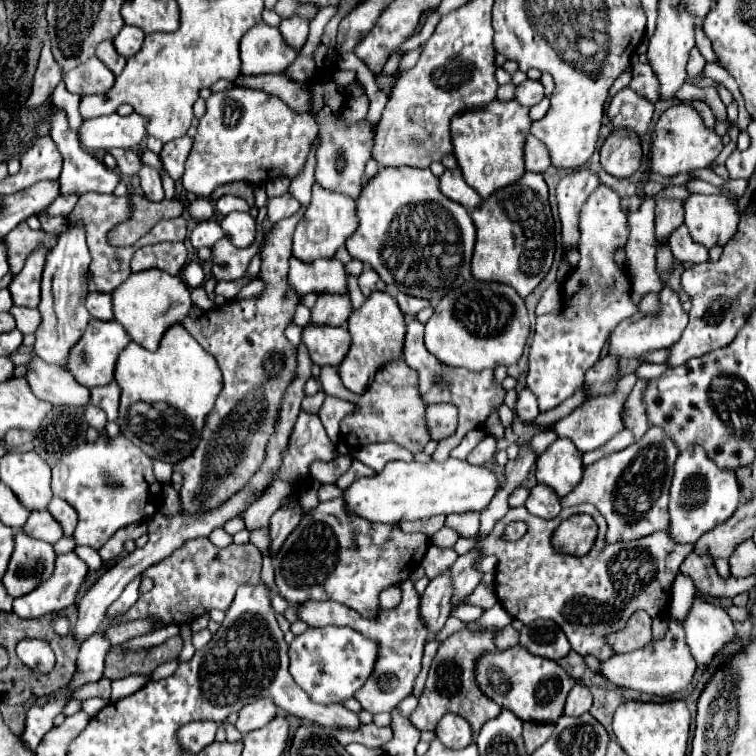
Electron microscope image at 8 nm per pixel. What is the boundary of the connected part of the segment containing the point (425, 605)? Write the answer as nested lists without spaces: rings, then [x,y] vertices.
[[[443,571],[439,577],[435,577],[425,593],[421,595],[421,619],[425,619],[425,627],[429,627],[429,637],[435,637],[449,617],[449,599],[451,599],[451,579],[449,571]]]

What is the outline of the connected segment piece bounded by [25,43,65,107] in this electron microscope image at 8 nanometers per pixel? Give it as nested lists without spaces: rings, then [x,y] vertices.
[[[45,43],[43,51],[41,51],[41,59],[39,59],[39,67],[35,71],[35,83],[31,89],[31,95],[27,99],[27,107],[37,107],[47,103],[47,99],[51,97],[53,89],[63,81],[63,69],[59,67],[59,63],[55,61],[53,53],[51,53],[51,45]]]

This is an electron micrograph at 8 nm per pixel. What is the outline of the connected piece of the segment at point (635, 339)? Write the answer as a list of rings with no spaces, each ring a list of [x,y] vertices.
[[[663,287],[659,291],[659,313],[645,315],[645,313],[637,311],[635,315],[631,315],[629,319],[623,319],[613,329],[611,339],[609,339],[609,355],[621,355],[621,357],[633,359],[645,351],[665,349],[669,345],[677,343],[677,339],[681,339],[681,333],[685,331],[685,327],[687,327],[687,313],[683,311],[677,293],[671,287]]]

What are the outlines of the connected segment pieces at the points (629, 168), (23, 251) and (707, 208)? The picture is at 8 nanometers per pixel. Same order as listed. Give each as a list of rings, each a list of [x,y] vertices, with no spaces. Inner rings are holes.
[[[611,131],[601,147],[601,165],[613,177],[629,177],[641,161],[641,143],[633,131]]]
[[[19,223],[7,237],[7,251],[9,251],[9,267],[11,273],[17,275],[21,267],[25,265],[25,259],[37,249],[45,247],[51,249],[57,243],[59,235],[57,233],[47,233],[47,231],[33,231],[27,227],[27,223]]]
[[[689,195],[683,203],[691,237],[705,247],[725,245],[739,223],[739,209],[723,195]]]

